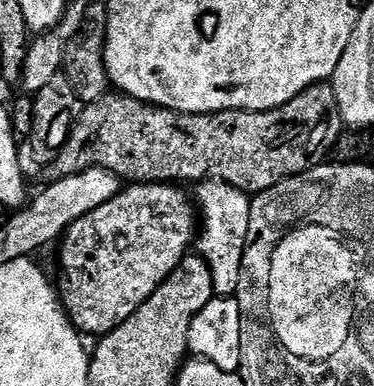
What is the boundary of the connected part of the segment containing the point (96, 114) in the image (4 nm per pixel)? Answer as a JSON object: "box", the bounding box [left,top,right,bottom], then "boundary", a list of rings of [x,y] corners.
{"box":[44,82,343,194],"boundary":[[[322,82],[320,84],[312,84],[306,92],[301,92],[295,98],[291,98],[291,102],[287,102],[283,106],[279,106],[275,110],[267,110],[266,112],[244,112],[243,110],[231,110],[230,112],[176,112],[170,108],[160,108],[154,104],[148,104],[142,100],[136,100],[124,94],[110,94],[104,96],[102,100],[96,100],[94,104],[86,104],[82,107],[77,121],[73,127],[73,133],[67,138],[67,142],[63,146],[63,150],[59,150],[59,154],[50,164],[44,165],[45,180],[52,182],[54,180],[62,180],[63,178],[71,178],[71,174],[83,174],[87,170],[95,170],[102,168],[103,170],[111,170],[123,182],[132,182],[135,184],[164,184],[166,182],[185,182],[181,180],[193,180],[192,182],[200,182],[210,178],[214,180],[223,180],[226,184],[235,186],[239,191],[246,194],[256,194],[266,192],[271,186],[275,186],[280,180],[287,176],[297,176],[301,172],[306,172],[317,167],[318,164],[326,163],[325,156],[334,151],[338,138],[341,137],[343,131],[343,121],[341,111],[337,108],[337,99],[335,98],[335,90],[332,83]]]}

